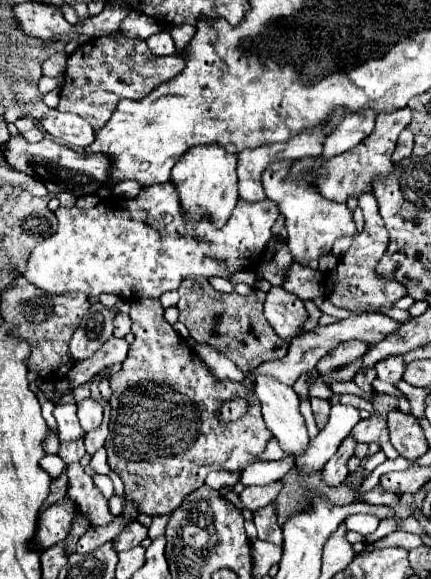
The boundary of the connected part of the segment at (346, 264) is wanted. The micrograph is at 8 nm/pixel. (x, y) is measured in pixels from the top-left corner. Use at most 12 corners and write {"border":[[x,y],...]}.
{"border":[[361,195],[365,227],[325,279],[327,299],[351,315],[407,295],[375,275],[387,235],[375,197]]}

